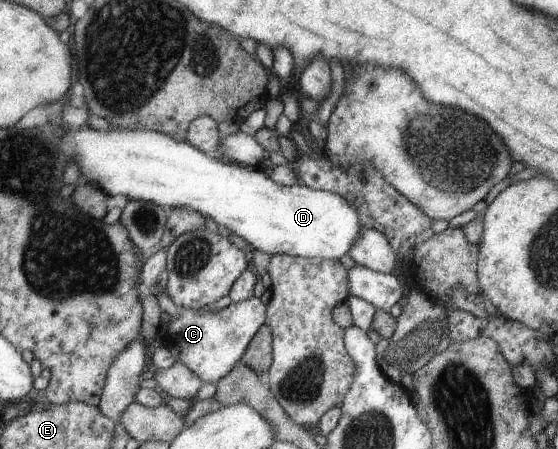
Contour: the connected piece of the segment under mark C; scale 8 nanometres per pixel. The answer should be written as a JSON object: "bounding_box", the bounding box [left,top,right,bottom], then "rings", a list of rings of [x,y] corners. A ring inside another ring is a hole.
{"bounding_box":[156,292,266,383],"rings":[[[165,292],[156,296],[161,312],[167,312],[171,317],[169,324],[163,325],[162,331],[171,344],[176,359],[194,371],[203,383],[216,383],[241,360],[246,352],[251,337],[258,332],[266,320],[266,305],[257,297],[251,297],[243,302],[229,303],[220,311],[210,311],[199,314],[199,310],[186,309],[177,306]]]}

